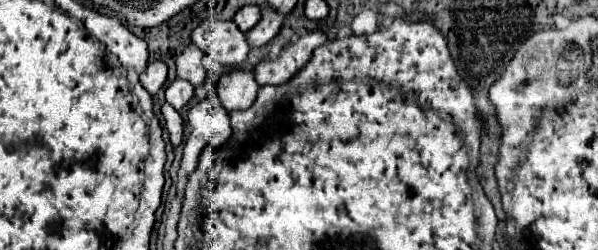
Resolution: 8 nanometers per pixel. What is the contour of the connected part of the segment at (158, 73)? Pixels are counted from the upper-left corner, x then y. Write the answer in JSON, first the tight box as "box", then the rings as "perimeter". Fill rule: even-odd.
{"box":[140,64,168,96],"perimeter":[[[148,64],[146,72],[140,76],[142,86],[154,96],[154,94],[164,86],[164,82],[166,82],[166,72],[168,72],[166,64]]]}

